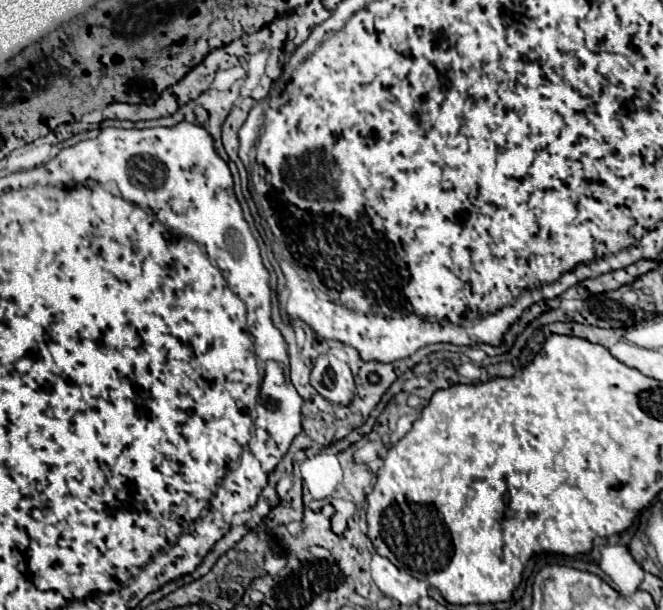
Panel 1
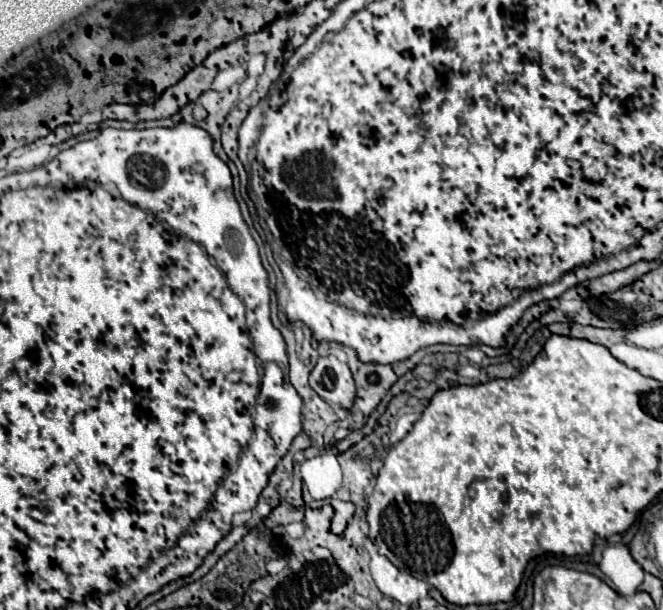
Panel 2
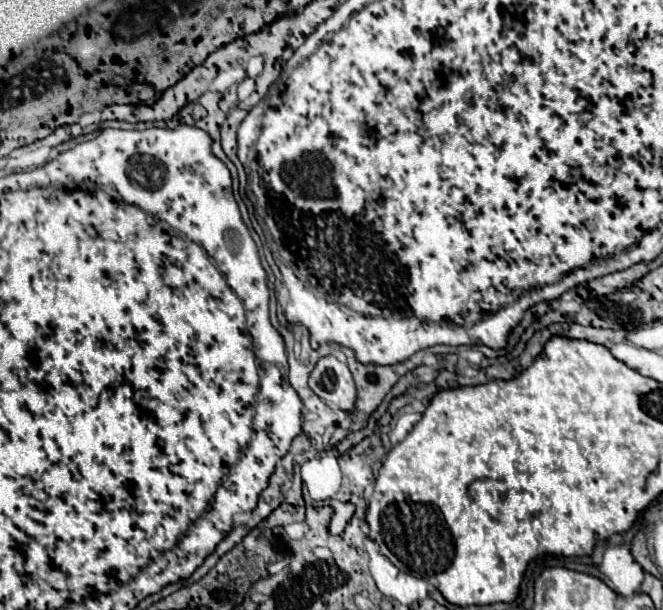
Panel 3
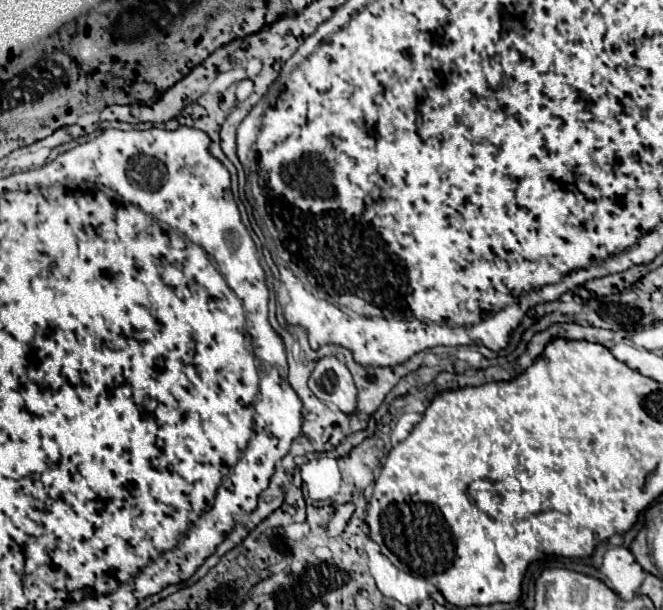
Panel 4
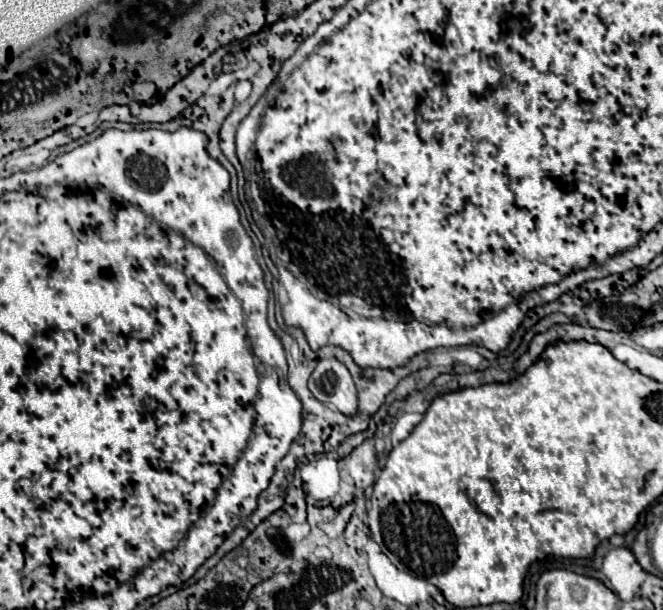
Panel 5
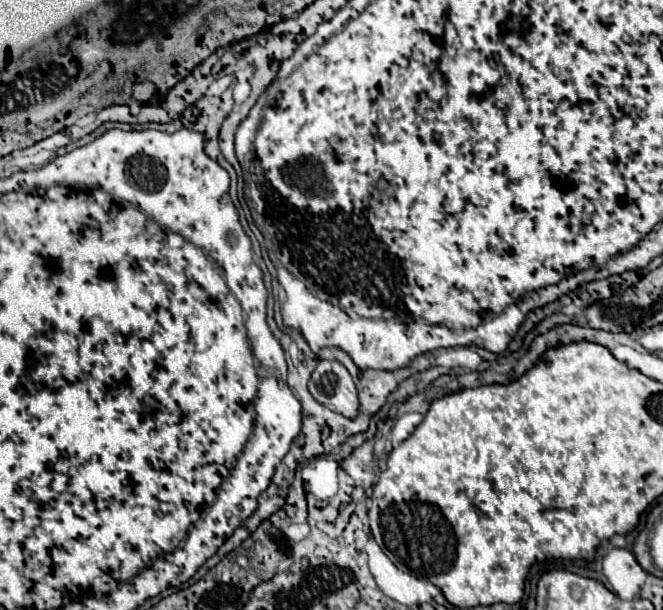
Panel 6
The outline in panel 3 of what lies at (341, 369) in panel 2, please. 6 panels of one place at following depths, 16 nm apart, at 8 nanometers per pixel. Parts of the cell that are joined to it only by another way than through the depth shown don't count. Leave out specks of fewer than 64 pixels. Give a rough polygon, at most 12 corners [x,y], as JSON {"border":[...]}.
{"border":[[334,356],[316,362],[310,388],[330,406],[352,410],[356,386]]}

